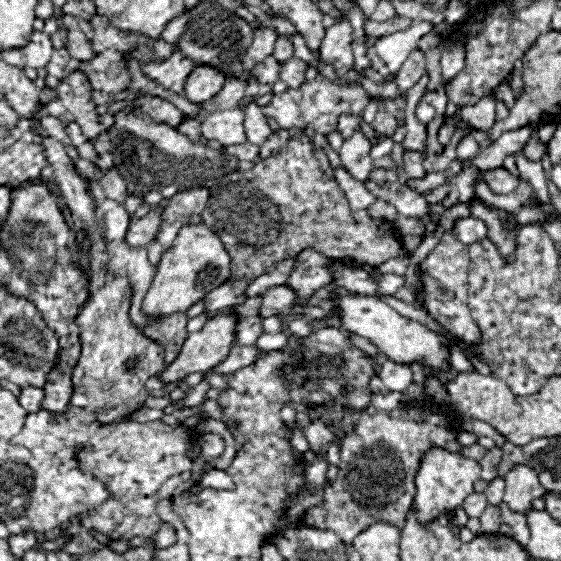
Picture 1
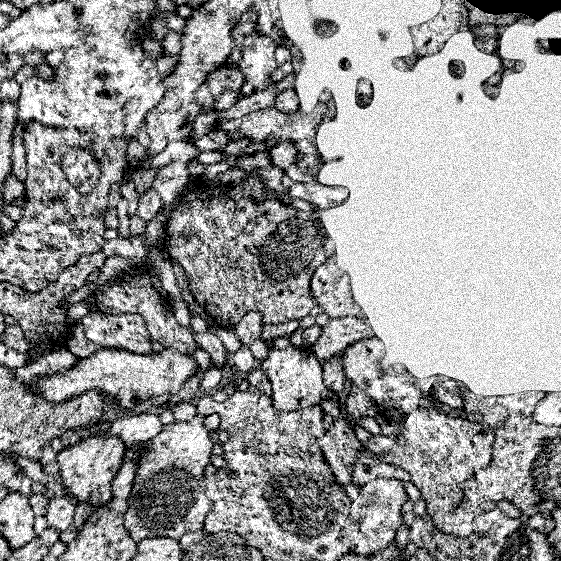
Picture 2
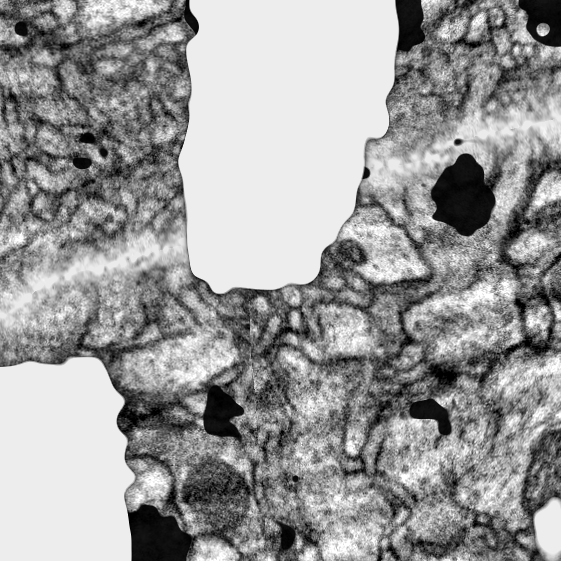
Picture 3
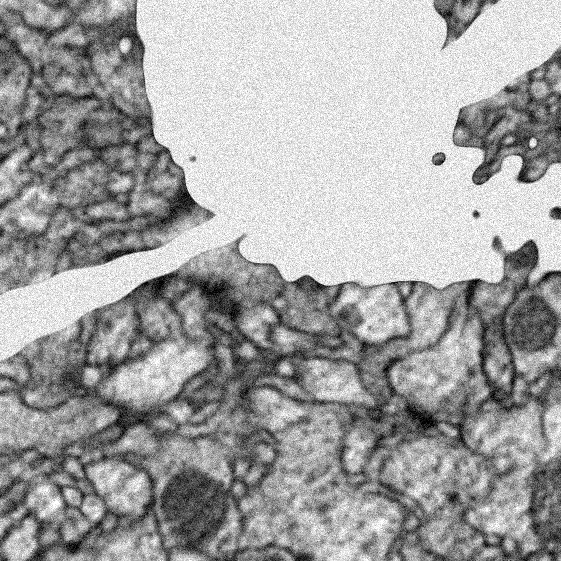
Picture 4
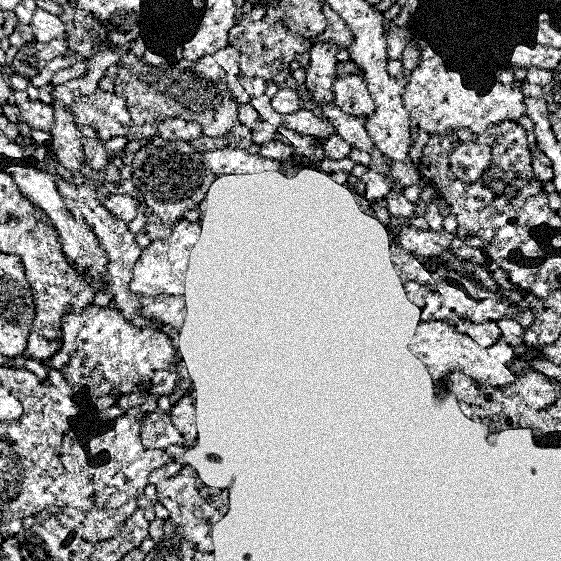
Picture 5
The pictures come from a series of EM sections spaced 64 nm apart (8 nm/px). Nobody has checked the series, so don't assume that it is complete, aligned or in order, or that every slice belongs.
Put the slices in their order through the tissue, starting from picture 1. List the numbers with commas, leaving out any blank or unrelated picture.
1, 3, 4, 2, 5

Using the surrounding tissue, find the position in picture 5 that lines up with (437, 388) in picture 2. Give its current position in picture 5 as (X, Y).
(111, 396)

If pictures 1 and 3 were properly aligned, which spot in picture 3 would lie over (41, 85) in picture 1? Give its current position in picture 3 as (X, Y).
(516, 64)

